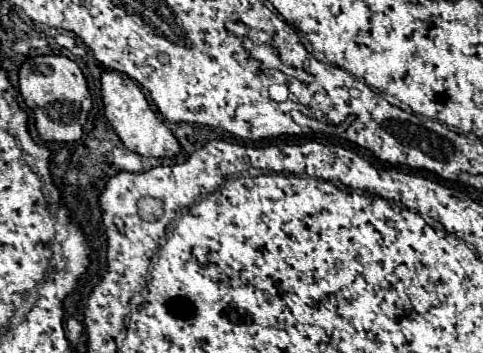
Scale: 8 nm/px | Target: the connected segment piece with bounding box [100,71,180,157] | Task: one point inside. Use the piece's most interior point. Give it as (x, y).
(139, 128)

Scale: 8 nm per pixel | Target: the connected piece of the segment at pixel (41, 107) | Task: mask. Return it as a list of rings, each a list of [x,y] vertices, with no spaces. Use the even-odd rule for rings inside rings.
[[[40,55],[26,59],[18,69],[18,89],[24,105],[34,115],[34,127],[42,141],[72,143],[82,137],[82,125],[92,109],[86,79],[80,67],[62,55]]]

